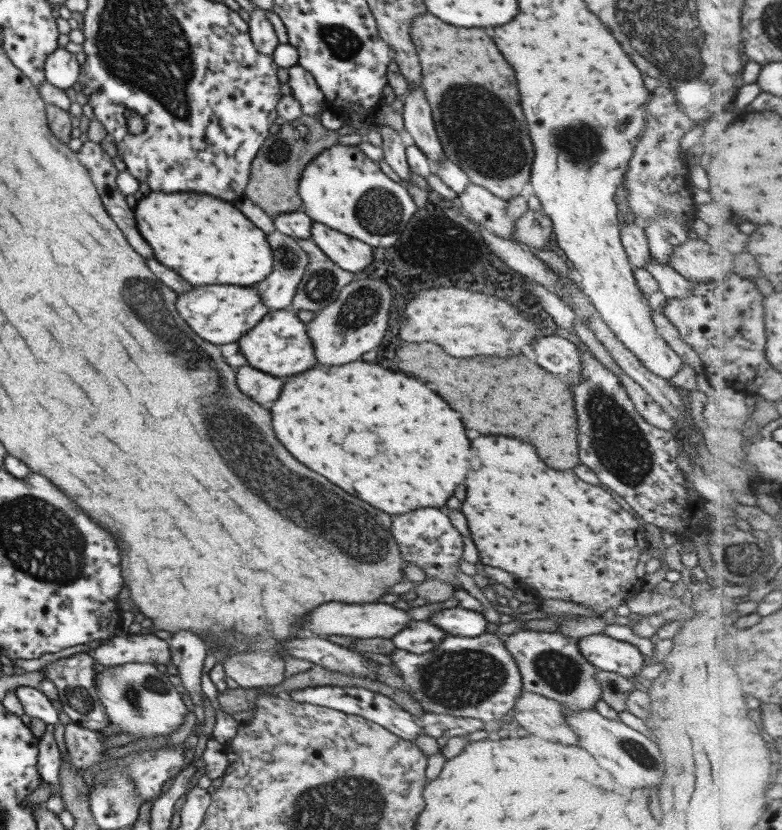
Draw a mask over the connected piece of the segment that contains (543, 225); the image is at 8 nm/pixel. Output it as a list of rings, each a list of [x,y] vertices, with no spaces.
[[[528,209],[516,221],[514,239],[516,239],[516,242],[528,245],[528,247],[542,249],[548,247],[552,231],[552,219],[544,213],[544,209]]]

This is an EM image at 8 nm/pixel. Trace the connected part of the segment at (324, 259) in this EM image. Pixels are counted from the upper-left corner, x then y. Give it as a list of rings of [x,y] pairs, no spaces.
[[[298,239],[298,242],[308,253],[308,268],[292,299],[291,308],[317,313],[338,298],[342,288],[354,280],[353,273],[334,264],[311,239]]]

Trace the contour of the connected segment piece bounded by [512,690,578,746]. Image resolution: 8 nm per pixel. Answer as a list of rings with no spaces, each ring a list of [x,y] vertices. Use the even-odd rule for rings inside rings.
[[[522,690],[512,708],[513,718],[531,735],[566,746],[578,746],[578,735],[566,723],[560,705],[550,698]]]

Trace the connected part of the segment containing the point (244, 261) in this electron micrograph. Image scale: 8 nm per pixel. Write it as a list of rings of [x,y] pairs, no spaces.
[[[150,192],[138,202],[134,214],[140,234],[150,246],[154,246],[156,260],[194,286],[254,286],[272,272],[272,250],[264,232],[230,202],[204,194]]]

